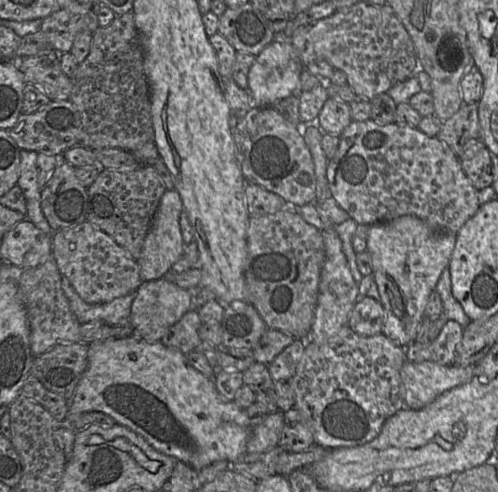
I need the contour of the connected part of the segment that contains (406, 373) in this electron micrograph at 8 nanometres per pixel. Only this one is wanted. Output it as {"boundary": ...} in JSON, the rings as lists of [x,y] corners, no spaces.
{"boundary":[[[405,360],[401,368],[401,381],[405,407],[421,409],[427,406],[444,391],[469,381],[473,376],[474,369],[475,365],[441,365],[432,361],[416,363]]]}

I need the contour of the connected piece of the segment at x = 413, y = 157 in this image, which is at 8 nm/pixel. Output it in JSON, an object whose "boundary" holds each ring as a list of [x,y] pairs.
{"boundary":[[[373,119],[353,121],[340,135],[334,157],[328,161],[327,180],[331,196],[358,224],[372,225],[404,215],[414,215],[433,231],[457,234],[479,209],[478,190],[462,169],[459,157],[437,137],[428,137],[417,127],[396,122],[379,125]]]}

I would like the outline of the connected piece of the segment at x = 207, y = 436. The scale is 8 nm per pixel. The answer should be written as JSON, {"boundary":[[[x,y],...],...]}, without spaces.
{"boundary":[[[133,334],[122,338],[107,338],[104,340],[94,341],[88,344],[88,365],[80,378],[74,394],[69,402],[70,414],[82,414],[85,412],[102,412],[109,415],[116,424],[120,424],[140,435],[152,446],[155,450],[175,458],[194,469],[202,469],[217,461],[228,461],[230,464],[238,460],[246,453],[246,444],[249,439],[251,429],[245,409],[238,407],[234,401],[228,401],[220,396],[218,393],[214,380],[205,377],[201,372],[196,370],[188,361],[185,354],[176,348],[171,348],[163,345],[161,341],[149,343],[144,339]]]}

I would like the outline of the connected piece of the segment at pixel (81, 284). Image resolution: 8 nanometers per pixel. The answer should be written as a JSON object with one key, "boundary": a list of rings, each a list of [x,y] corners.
{"boundary":[[[87,220],[67,229],[54,232],[52,236],[52,255],[62,276],[66,277],[75,292],[89,304],[110,302],[137,290],[143,282],[140,277],[139,265],[130,253],[118,245],[116,241],[95,227]]]}

